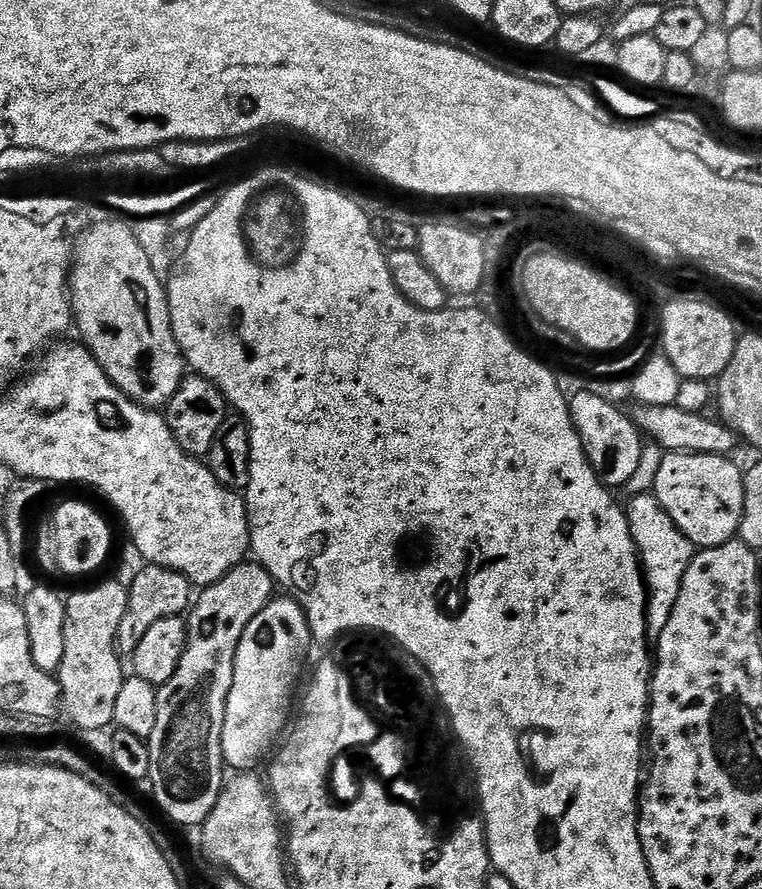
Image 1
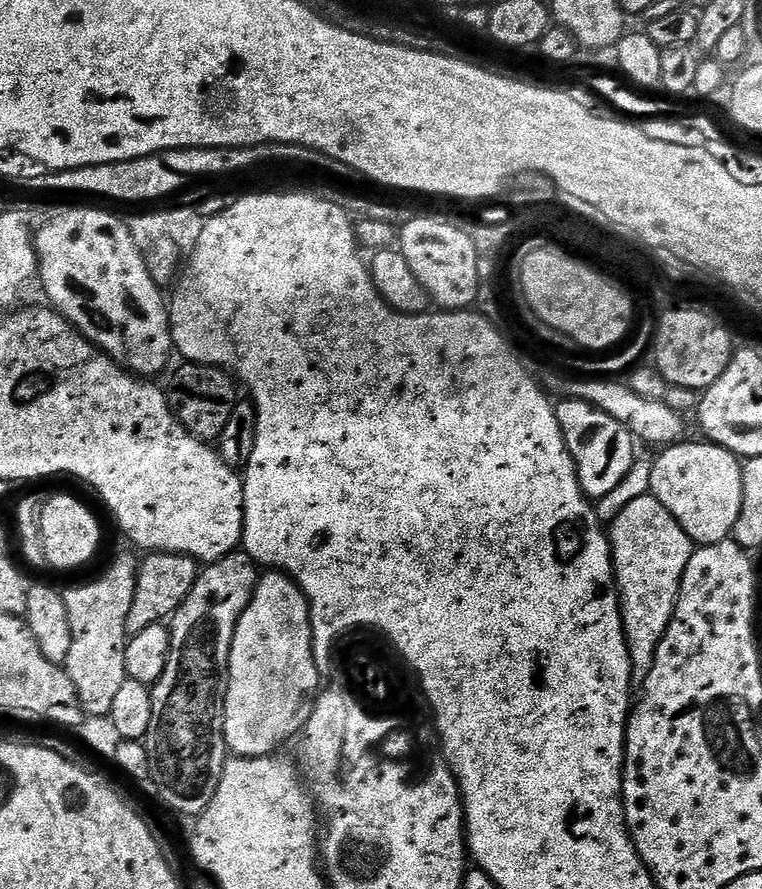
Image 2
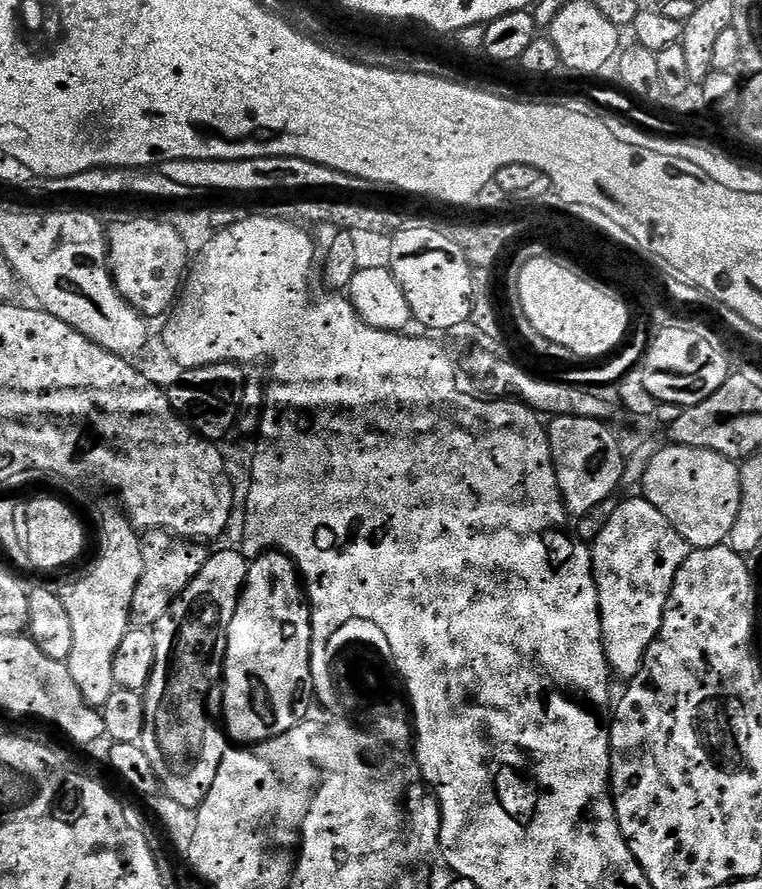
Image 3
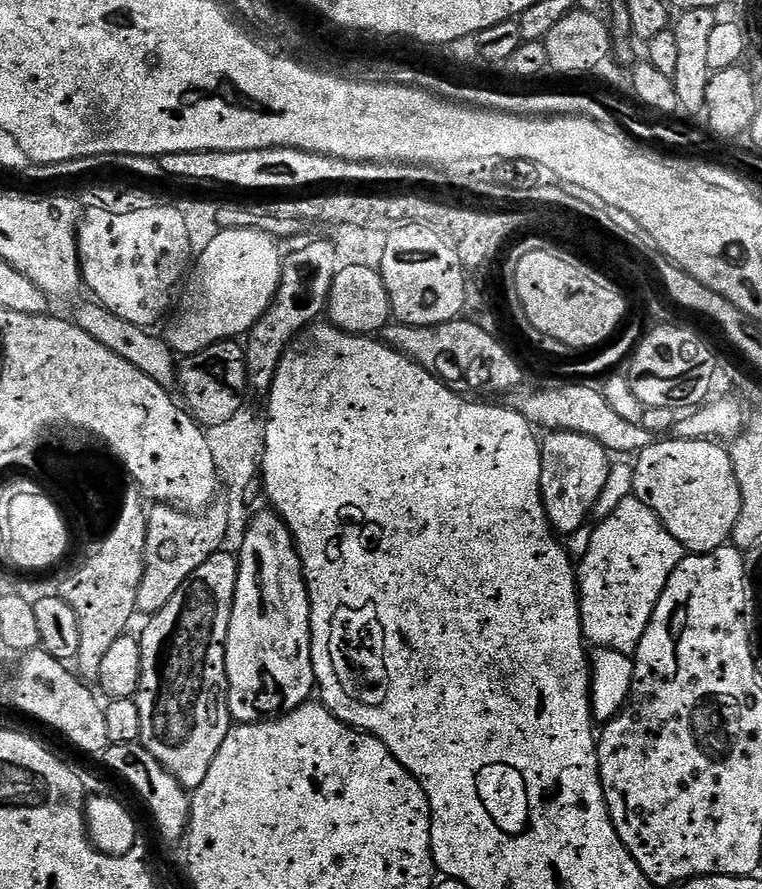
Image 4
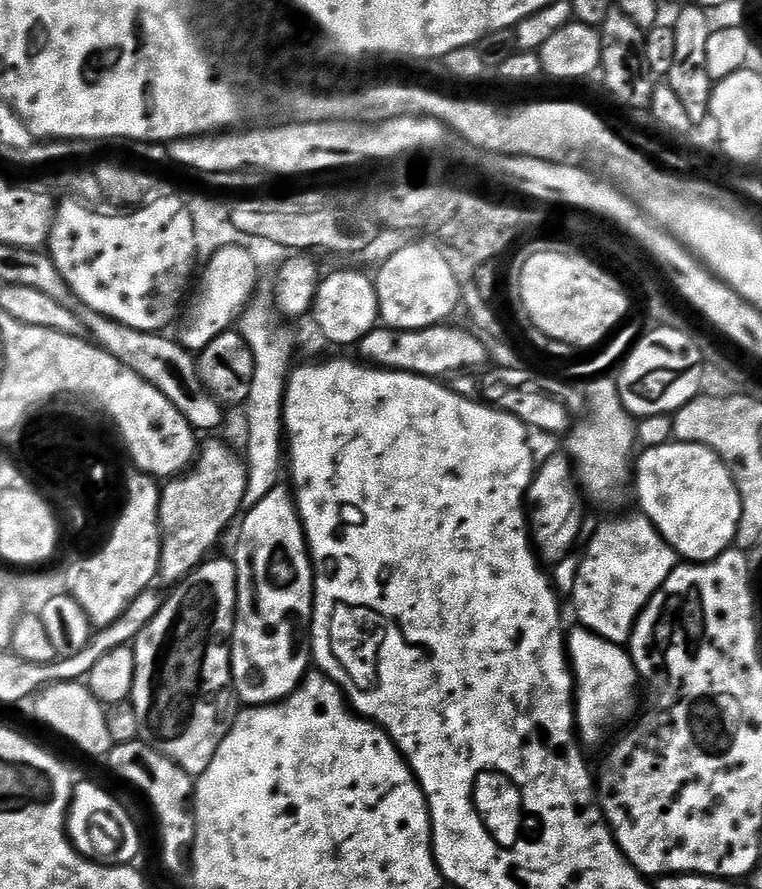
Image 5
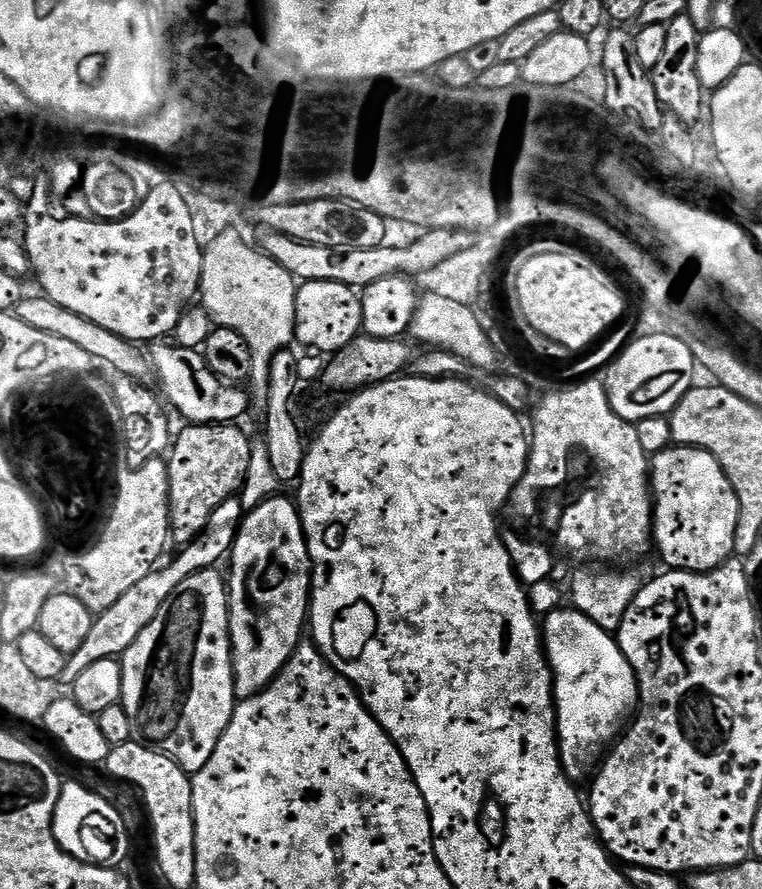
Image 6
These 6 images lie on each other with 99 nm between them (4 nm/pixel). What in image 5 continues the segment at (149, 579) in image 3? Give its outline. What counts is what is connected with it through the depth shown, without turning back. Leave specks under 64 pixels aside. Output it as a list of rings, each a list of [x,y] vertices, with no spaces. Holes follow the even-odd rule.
[[[223,439],[199,445],[191,469],[163,485],[160,493],[159,579],[179,582],[204,563],[232,519],[237,519],[246,490],[248,466],[245,457]]]

